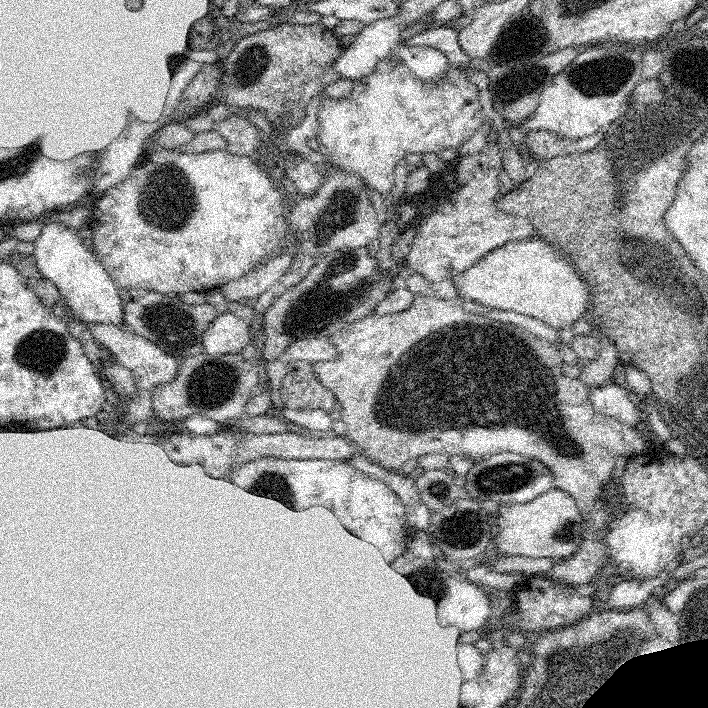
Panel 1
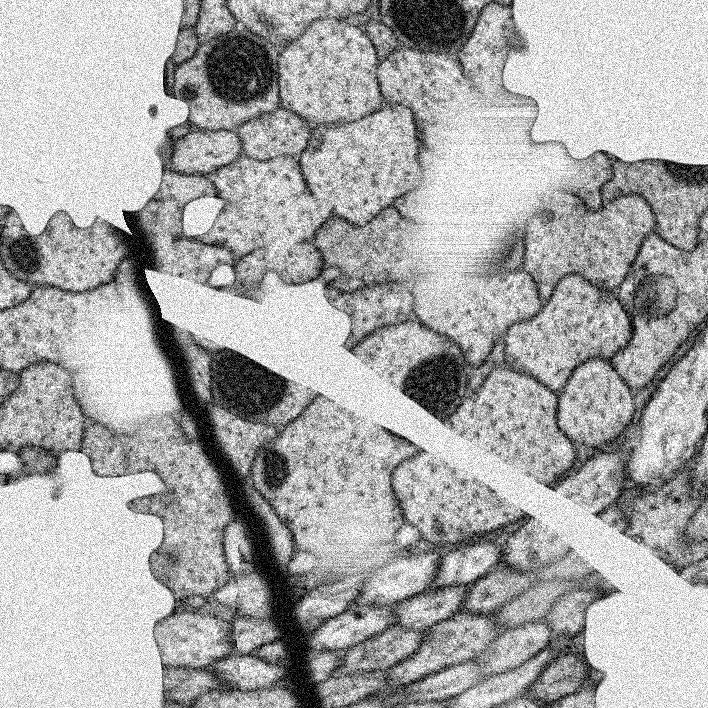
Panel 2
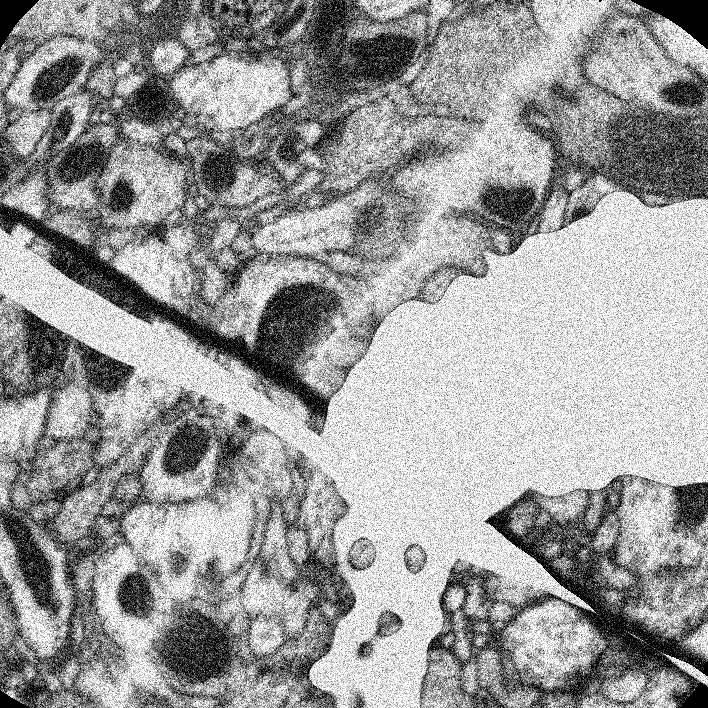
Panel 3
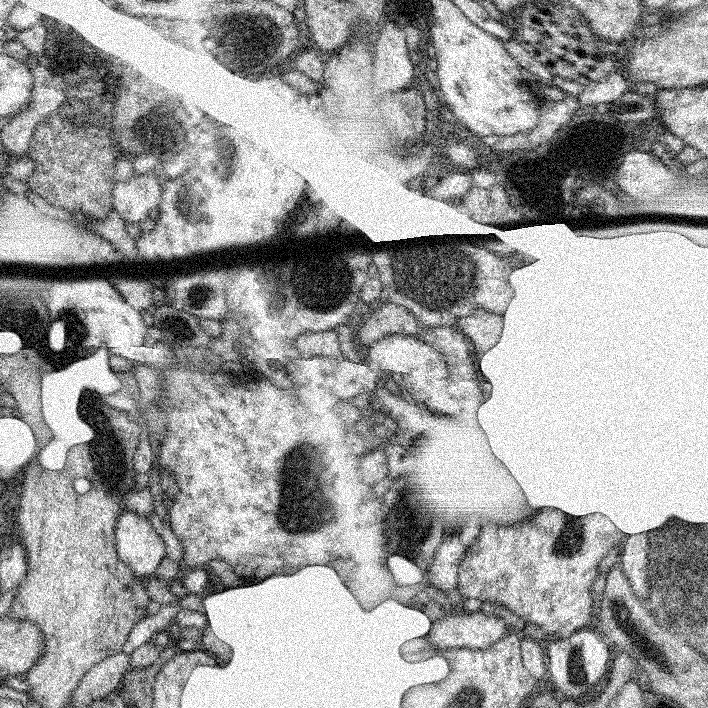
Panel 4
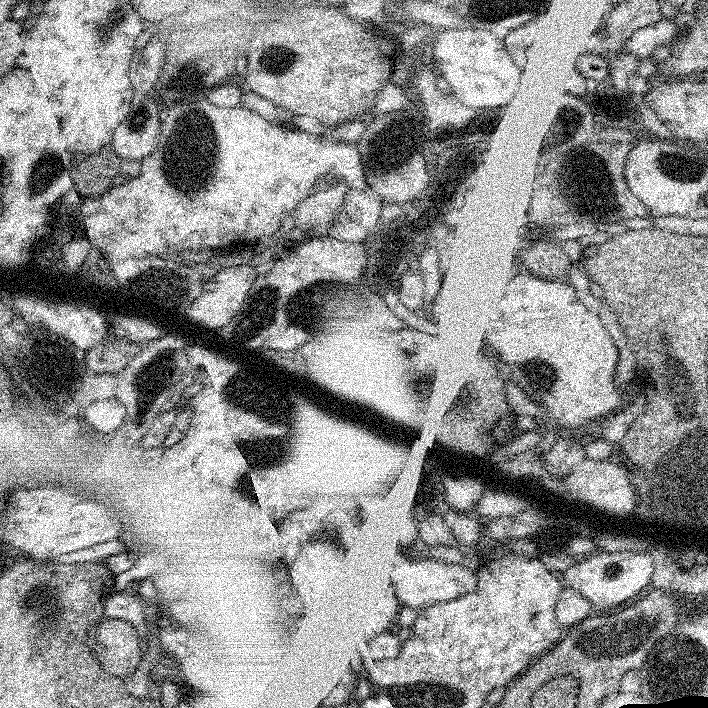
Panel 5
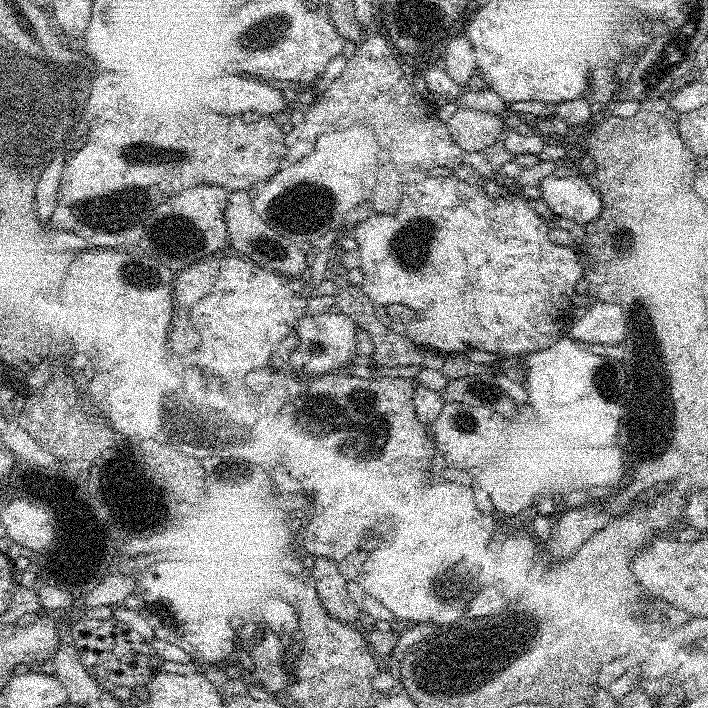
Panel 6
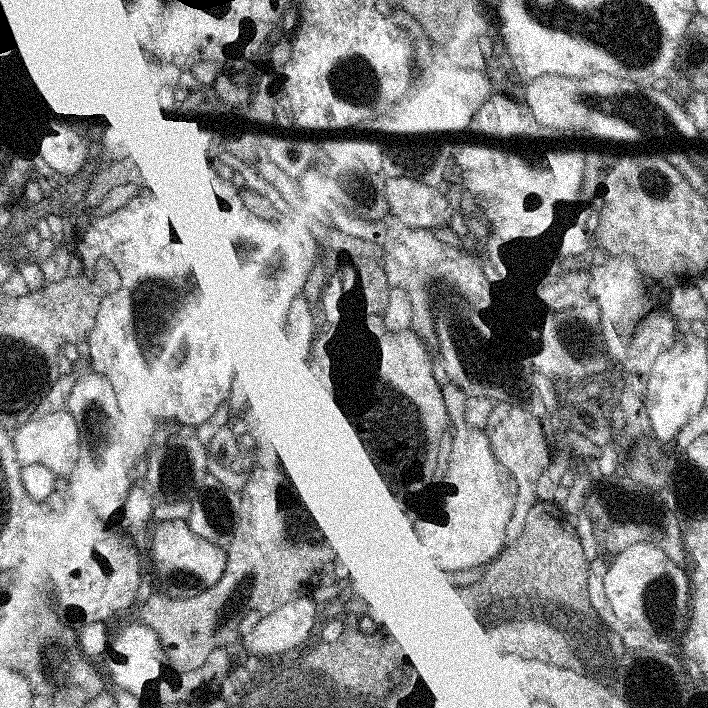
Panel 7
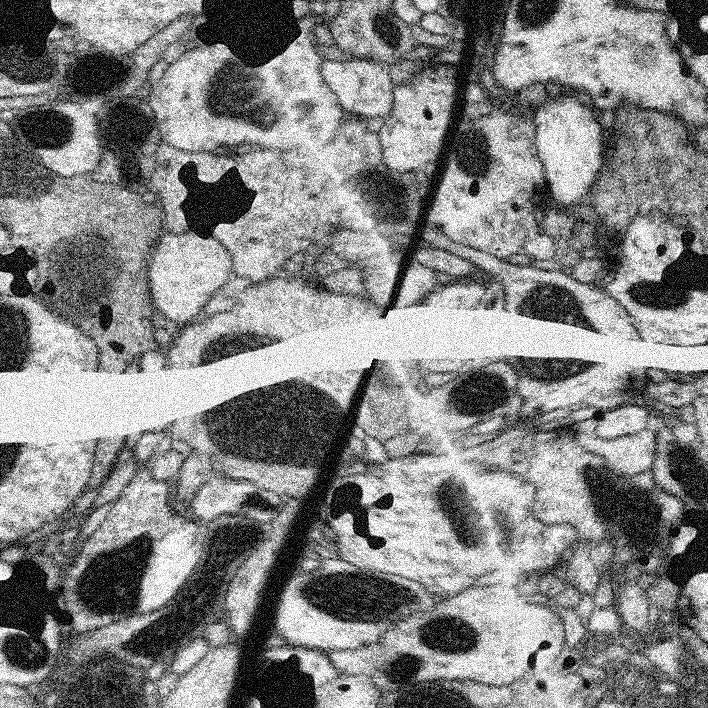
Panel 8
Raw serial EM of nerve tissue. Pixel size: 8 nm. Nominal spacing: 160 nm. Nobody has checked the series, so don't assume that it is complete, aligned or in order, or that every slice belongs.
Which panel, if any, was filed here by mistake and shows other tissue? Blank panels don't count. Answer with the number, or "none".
2

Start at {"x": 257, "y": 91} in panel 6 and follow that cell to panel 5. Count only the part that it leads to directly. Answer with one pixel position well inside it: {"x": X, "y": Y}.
{"x": 415, "y": 585}

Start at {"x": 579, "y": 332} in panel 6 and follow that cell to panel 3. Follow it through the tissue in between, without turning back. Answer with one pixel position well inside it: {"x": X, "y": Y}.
{"x": 266, "y": 636}

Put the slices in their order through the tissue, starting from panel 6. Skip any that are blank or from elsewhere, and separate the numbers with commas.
6, 4, 3, 5, 7, 1, 8

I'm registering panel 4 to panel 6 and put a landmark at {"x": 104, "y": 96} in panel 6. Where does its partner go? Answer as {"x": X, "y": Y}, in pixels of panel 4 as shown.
{"x": 601, "y": 600}

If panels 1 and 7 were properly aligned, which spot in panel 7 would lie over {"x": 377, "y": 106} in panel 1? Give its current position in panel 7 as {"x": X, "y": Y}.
{"x": 639, "y": 322}

